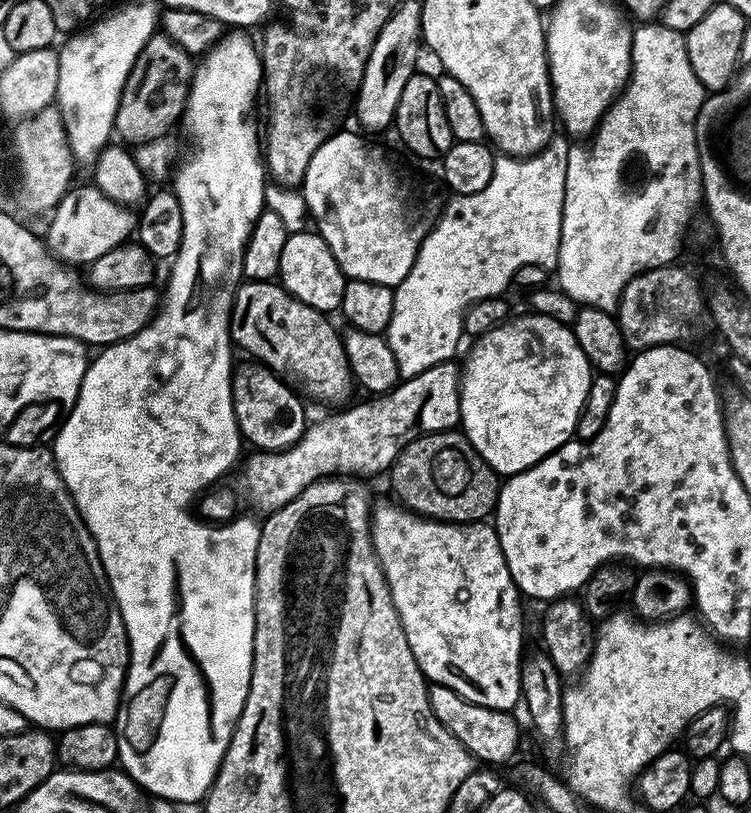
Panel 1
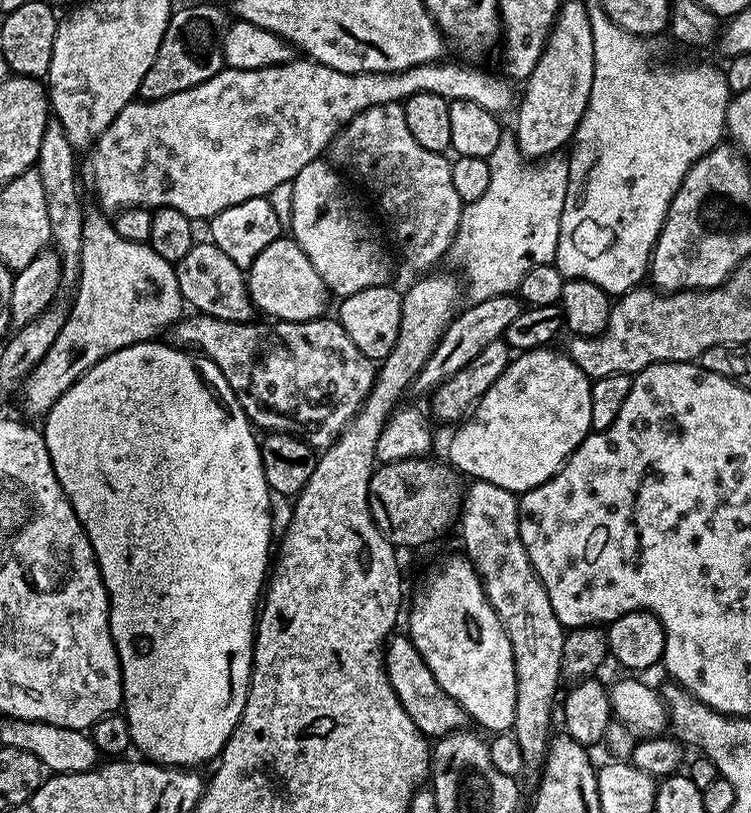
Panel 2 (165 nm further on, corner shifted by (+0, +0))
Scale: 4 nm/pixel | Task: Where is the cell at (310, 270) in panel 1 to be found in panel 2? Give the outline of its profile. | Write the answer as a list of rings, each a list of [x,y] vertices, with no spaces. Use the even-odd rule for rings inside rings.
[[[281,238],[270,242],[270,246],[266,246],[266,250],[262,250],[262,254],[258,254],[258,258],[254,258],[254,262],[246,269],[246,275],[253,309],[257,313],[265,312],[268,315],[265,317],[271,318],[273,321],[301,324],[307,320],[319,320],[327,313],[324,311],[328,308],[330,293],[326,282],[322,282],[318,270],[314,270],[310,258],[306,258],[306,254],[302,250],[302,246],[298,246],[291,238]]]

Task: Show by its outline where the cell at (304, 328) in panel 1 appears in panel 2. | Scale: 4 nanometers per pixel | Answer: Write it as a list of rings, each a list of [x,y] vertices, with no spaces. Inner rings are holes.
[[[211,242],[193,244],[186,258],[175,261],[178,290],[197,313],[222,318],[230,322],[248,322],[253,319],[254,309],[248,293],[248,277],[245,269],[239,268],[231,258],[226,258],[222,250]]]

